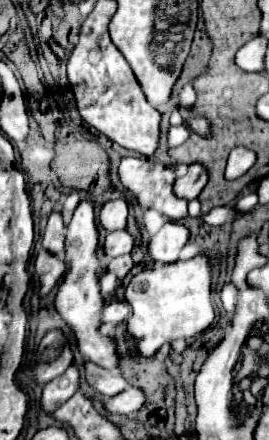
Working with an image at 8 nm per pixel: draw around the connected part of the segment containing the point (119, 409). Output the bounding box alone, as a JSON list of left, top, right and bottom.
[104,387,146,415]

